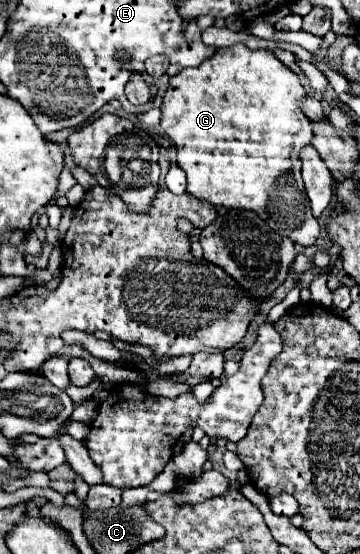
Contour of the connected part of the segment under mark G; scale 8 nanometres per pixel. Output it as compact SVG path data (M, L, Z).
M234 44L228 48L218 48L214 56L204 60L196 68L180 70L170 78L168 90L162 104L162 132L172 138L178 150L178 166L188 176L186 192L214 206L254 210L264 220L270 222L280 234L286 234L292 242L300 246L310 246L320 234L318 220L312 214L310 202L304 192L304 182L300 176L298 146L312 142L312 122L300 110L300 102L306 98L298 76L286 68L274 52L264 48L250 50L246 44Z

